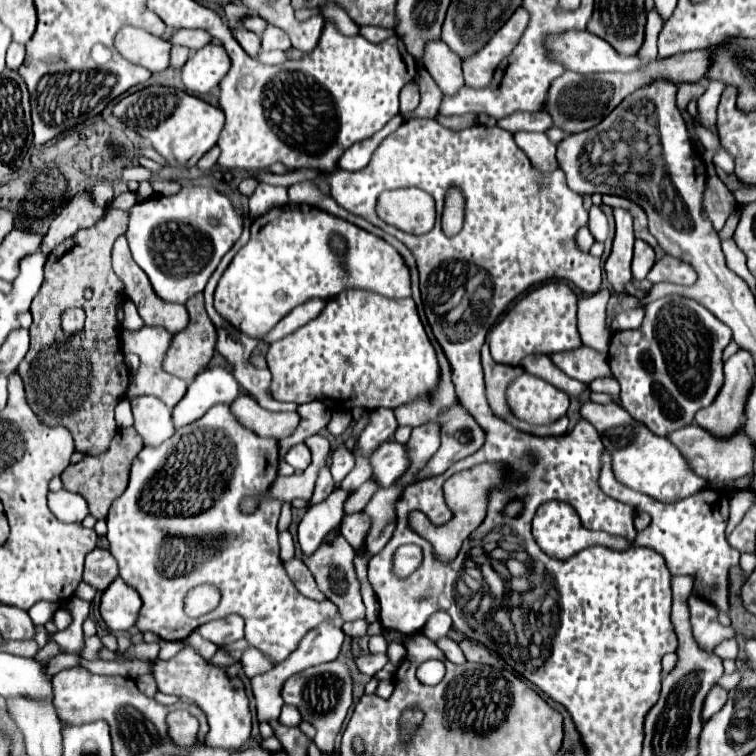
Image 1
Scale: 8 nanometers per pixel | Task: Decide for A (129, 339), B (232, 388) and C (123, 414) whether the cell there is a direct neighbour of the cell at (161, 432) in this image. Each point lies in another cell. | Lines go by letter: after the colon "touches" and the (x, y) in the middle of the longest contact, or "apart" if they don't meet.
A: touches (153, 396)
B: touches (172, 419)
C: touches (131, 412)

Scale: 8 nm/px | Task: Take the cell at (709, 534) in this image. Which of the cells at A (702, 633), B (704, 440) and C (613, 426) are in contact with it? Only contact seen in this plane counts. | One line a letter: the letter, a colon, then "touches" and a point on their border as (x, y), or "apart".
A: touches (706, 601)
B: touches (714, 489)
C: touches (641, 491)

